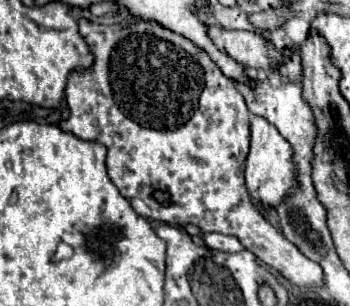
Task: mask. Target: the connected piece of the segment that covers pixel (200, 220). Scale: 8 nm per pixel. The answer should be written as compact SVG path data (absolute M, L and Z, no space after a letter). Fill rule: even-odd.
M80 20L80 34L94 54L94 64L68 76L66 102L72 114L60 128L108 148L108 176L132 208L144 218L160 220L176 228L196 224L204 232L236 236L244 248L278 270L292 284L322 290L324 270L320 264L306 258L268 220L264 220L250 202L244 184L244 164L250 148L250 110L246 108L236 82L226 78L202 48L156 22L104 26ZM154 192L166 192L170 202L162 204Z

